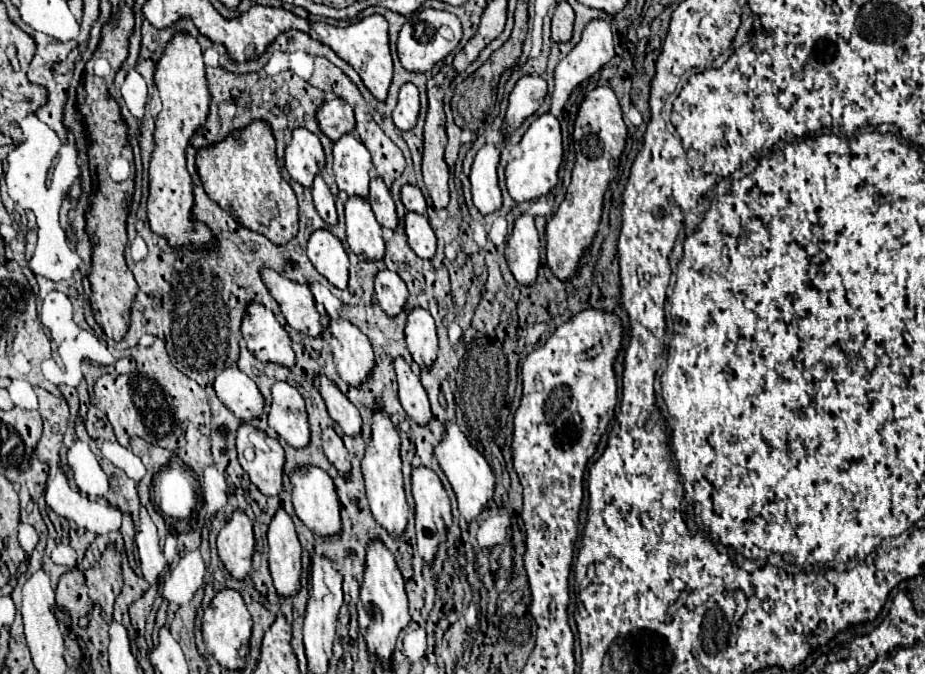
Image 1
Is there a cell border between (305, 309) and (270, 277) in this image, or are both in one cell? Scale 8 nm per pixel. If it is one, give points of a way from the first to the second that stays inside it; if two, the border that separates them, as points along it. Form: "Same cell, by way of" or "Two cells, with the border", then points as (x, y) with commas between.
Same cell, by way of (289, 296)

